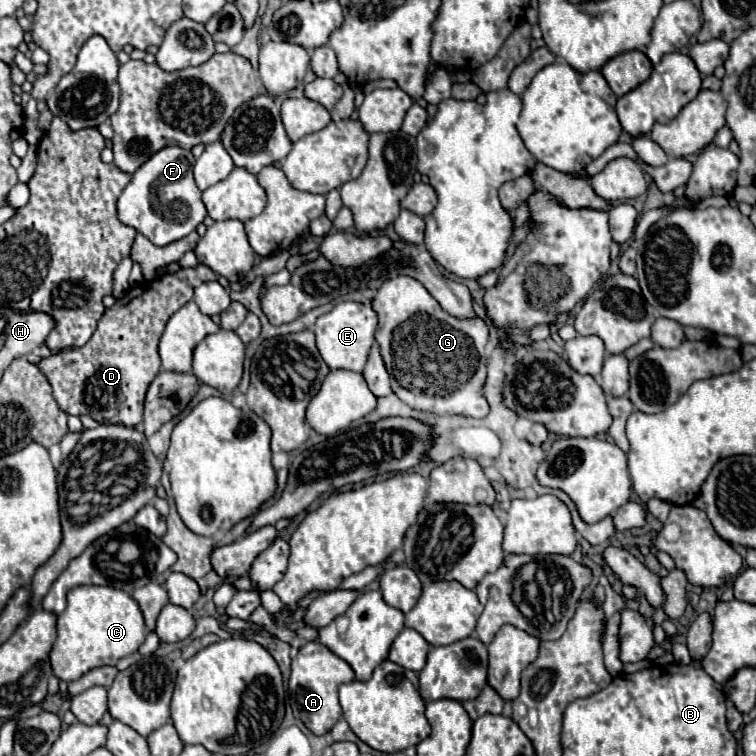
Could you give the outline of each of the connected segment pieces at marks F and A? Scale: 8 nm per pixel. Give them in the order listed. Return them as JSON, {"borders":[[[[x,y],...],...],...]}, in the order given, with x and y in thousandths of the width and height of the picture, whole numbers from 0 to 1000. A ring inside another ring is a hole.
{"borders":[[[[237,192],[216,194],[202,202],[173,234],[171,245],[155,263],[157,292],[176,300],[181,308],[192,311],[202,324],[224,324],[234,316],[247,313],[261,303],[274,287],[271,271],[266,266],[266,250],[255,237],[258,208],[250,197]]],[[[403,851],[385,877],[385,896],[382,896],[382,922],[390,951],[396,951],[417,972],[433,970],[451,948],[446,911],[451,903],[462,903],[467,898],[470,898],[467,885],[451,869],[446,869],[425,851]]]]}

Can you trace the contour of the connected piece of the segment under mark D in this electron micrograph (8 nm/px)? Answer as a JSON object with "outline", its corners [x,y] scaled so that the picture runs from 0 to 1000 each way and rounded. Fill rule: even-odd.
{"outline":[[[271,351],[237,356],[234,361],[218,361],[216,366],[208,366],[202,372],[192,372],[187,377],[179,377],[171,382],[171,388],[163,396],[155,396],[155,401],[139,411],[136,422],[131,425],[131,433],[126,443],[104,462],[104,464],[83,464],[81,470],[67,470],[65,475],[54,475],[49,485],[62,499],[65,509],[70,512],[70,525],[75,536],[91,546],[91,549],[118,549],[131,560],[163,560],[171,565],[179,565],[189,554],[189,528],[194,520],[194,512],[205,501],[205,496],[213,491],[208,454],[218,435],[218,427],[224,419],[239,409],[245,401],[255,396],[255,372],[261,369],[284,369],[284,361],[276,358]],[[168,533],[168,549],[160,549],[160,541]]]}

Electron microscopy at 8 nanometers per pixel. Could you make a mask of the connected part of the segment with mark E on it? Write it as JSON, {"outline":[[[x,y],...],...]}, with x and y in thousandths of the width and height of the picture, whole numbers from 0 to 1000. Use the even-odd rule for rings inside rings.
{"outline":[[[454,398],[443,403],[435,414],[425,417],[417,425],[417,443],[419,443],[419,462],[435,488],[462,488],[462,491],[480,491],[485,480],[485,470],[491,456],[496,454],[496,433],[499,417],[491,406],[470,398]]]}

